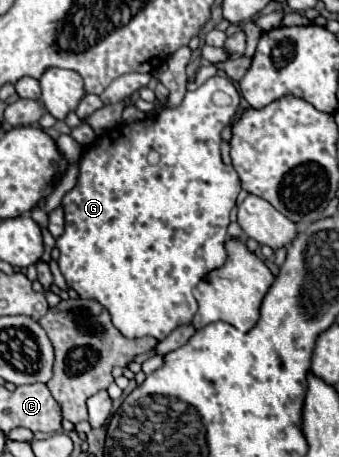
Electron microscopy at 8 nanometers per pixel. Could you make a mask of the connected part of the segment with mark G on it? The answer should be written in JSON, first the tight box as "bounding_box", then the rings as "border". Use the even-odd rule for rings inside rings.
{"bounding_box":[57,75,241,341],"border":[[[215,75],[215,77],[207,79],[203,85],[199,85],[195,91],[187,91],[181,105],[167,107],[161,113],[157,113],[155,117],[147,117],[147,119],[137,121],[133,125],[119,125],[117,129],[113,129],[113,131],[105,133],[103,137],[99,137],[99,141],[83,153],[79,183],[75,185],[75,189],[71,189],[63,197],[65,233],[57,239],[57,249],[61,253],[59,269],[61,269],[67,285],[71,289],[75,289],[79,293],[79,297],[93,299],[109,311],[113,325],[121,331],[123,337],[135,339],[135,337],[149,335],[149,337],[155,337],[157,341],[163,341],[179,325],[189,325],[193,321],[193,315],[197,313],[197,301],[193,297],[193,289],[195,289],[197,281],[201,281],[201,277],[205,277],[205,273],[211,273],[213,269],[217,269],[217,265],[225,265],[225,241],[229,239],[227,227],[231,223],[229,213],[237,203],[237,195],[241,191],[241,181],[237,177],[237,171],[223,163],[219,145],[223,141],[221,131],[237,119],[239,103],[241,103],[241,97],[239,97],[237,89],[233,87],[233,83],[225,77]],[[151,149],[159,151],[159,155],[161,155],[157,165],[149,165],[149,161],[147,161],[147,153]]]}

